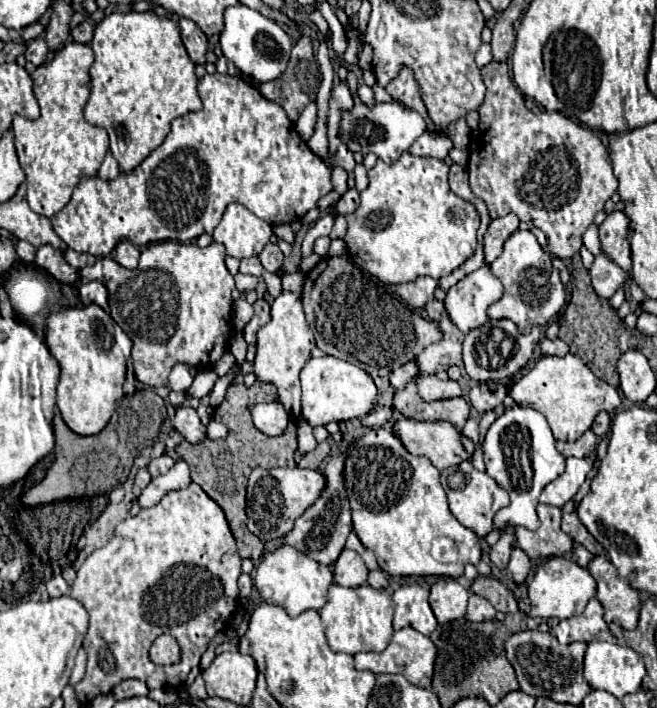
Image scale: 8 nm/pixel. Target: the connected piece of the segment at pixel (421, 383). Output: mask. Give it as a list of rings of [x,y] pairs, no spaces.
[[[422,376],[418,380],[418,394],[426,400],[446,400],[454,396],[462,396],[462,388],[454,380],[438,380],[436,376]]]

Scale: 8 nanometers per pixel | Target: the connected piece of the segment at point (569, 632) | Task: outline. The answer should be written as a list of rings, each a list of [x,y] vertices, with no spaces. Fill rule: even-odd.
[[[592,598],[586,606],[586,610],[574,618],[562,620],[556,628],[554,634],[560,644],[572,644],[572,642],[594,642],[594,640],[610,640],[612,634],[602,618],[604,608],[602,604]]]

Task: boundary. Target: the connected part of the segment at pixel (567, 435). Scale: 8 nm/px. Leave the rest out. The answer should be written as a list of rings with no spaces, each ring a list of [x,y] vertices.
[[[566,354],[562,358],[542,356],[528,374],[516,380],[516,384],[510,388],[510,396],[516,404],[542,412],[550,424],[554,438],[564,442],[578,440],[592,426],[598,412],[606,410],[612,414],[622,404],[618,390],[608,382],[596,378],[592,370],[572,354]]]

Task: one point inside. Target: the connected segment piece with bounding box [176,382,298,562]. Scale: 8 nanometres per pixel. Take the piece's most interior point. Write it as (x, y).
(221, 468)

